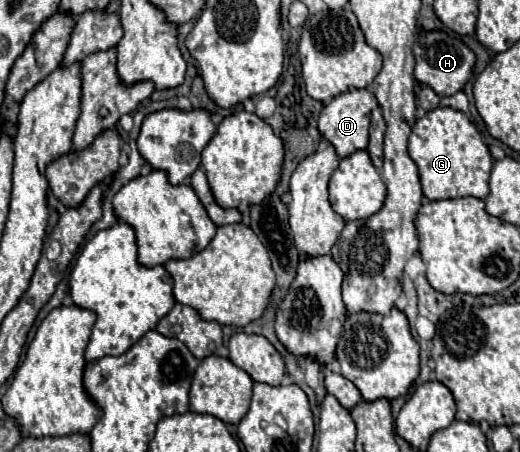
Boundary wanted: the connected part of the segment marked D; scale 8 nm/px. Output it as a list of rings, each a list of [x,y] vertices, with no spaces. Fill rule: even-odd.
[[[354,90],[354,92],[346,92],[342,96],[336,96],[334,100],[330,100],[320,114],[318,120],[318,130],[322,134],[324,140],[328,140],[336,154],[340,158],[346,158],[358,150],[364,150],[368,144],[368,126],[370,126],[370,112],[372,108],[376,108],[376,98],[370,90]]]

